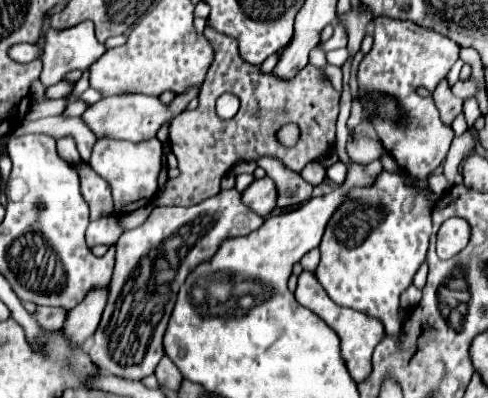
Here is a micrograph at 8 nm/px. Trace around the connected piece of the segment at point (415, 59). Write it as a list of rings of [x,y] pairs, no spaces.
[[[378,17],[373,20],[373,23],[372,51],[362,59],[358,67],[358,91],[362,95],[380,93],[380,95],[394,97],[402,109],[402,123],[400,125],[384,123],[380,117],[372,115],[374,113],[372,109],[368,111],[370,115],[366,117],[374,125],[380,143],[394,157],[394,161],[410,175],[426,179],[446,159],[450,141],[454,139],[454,131],[452,127],[440,121],[432,97],[418,95],[418,89],[424,87],[432,93],[436,85],[446,77],[450,67],[458,61],[460,47],[452,39],[440,33],[432,33],[412,21]]]

